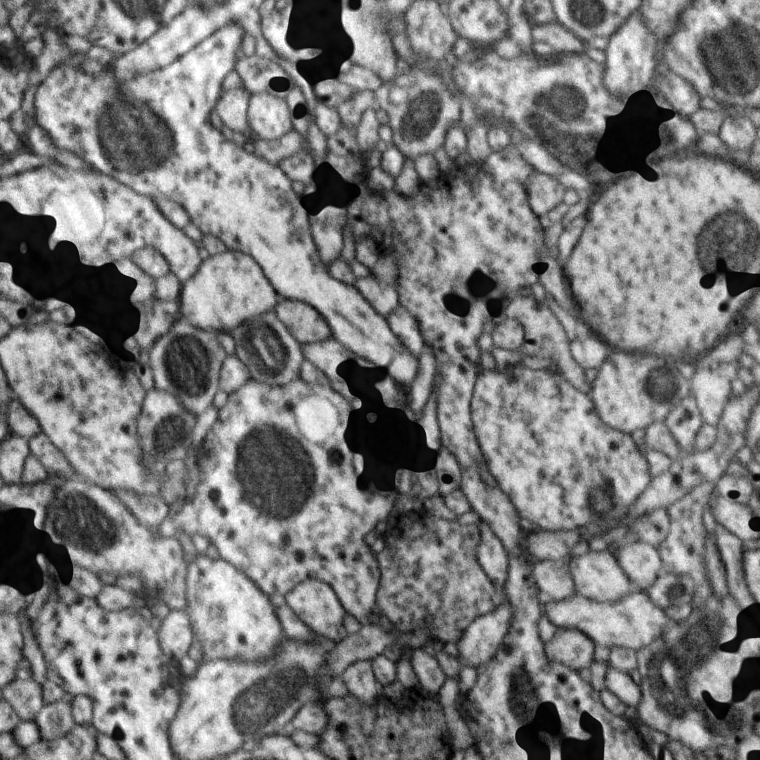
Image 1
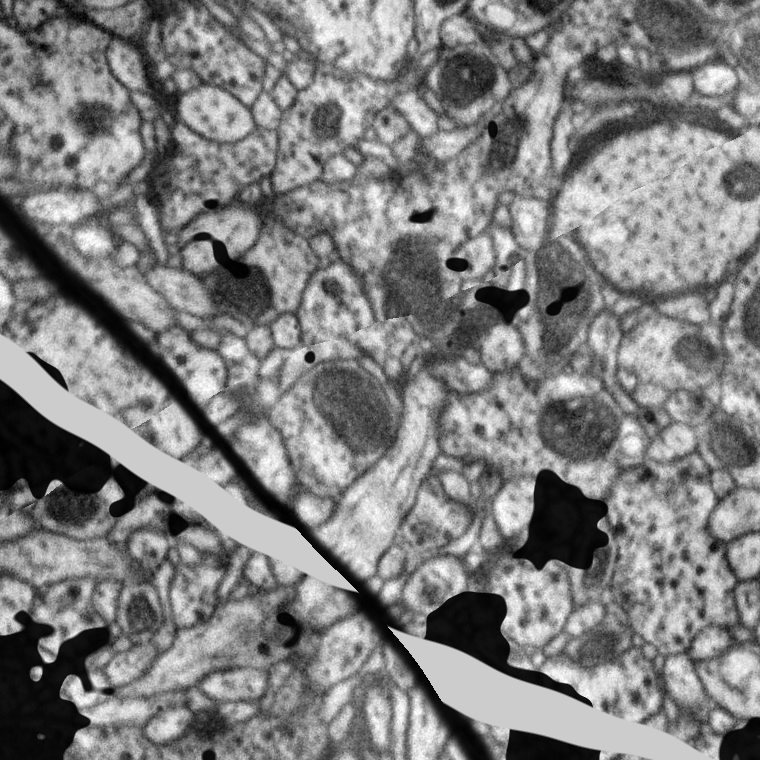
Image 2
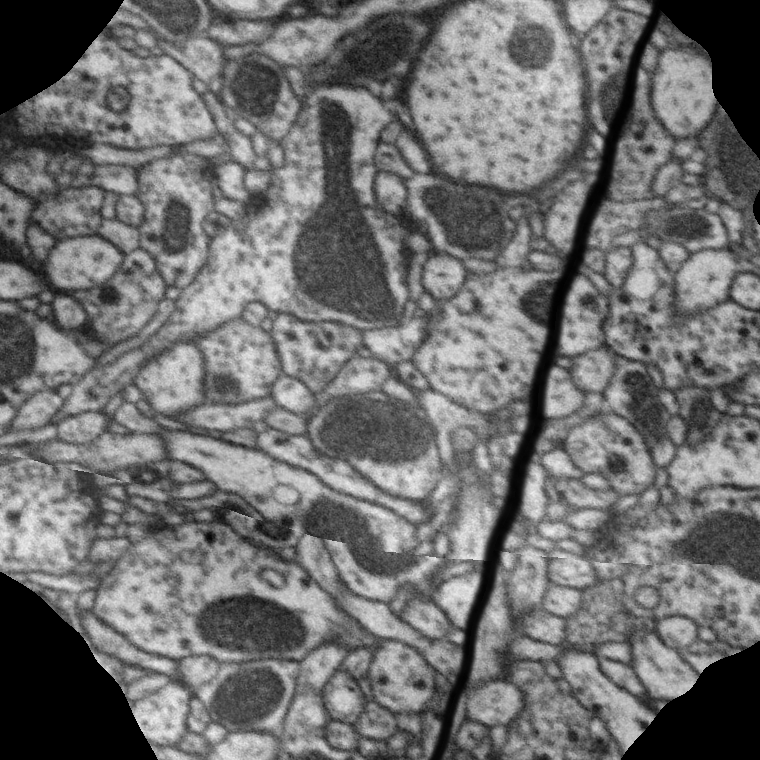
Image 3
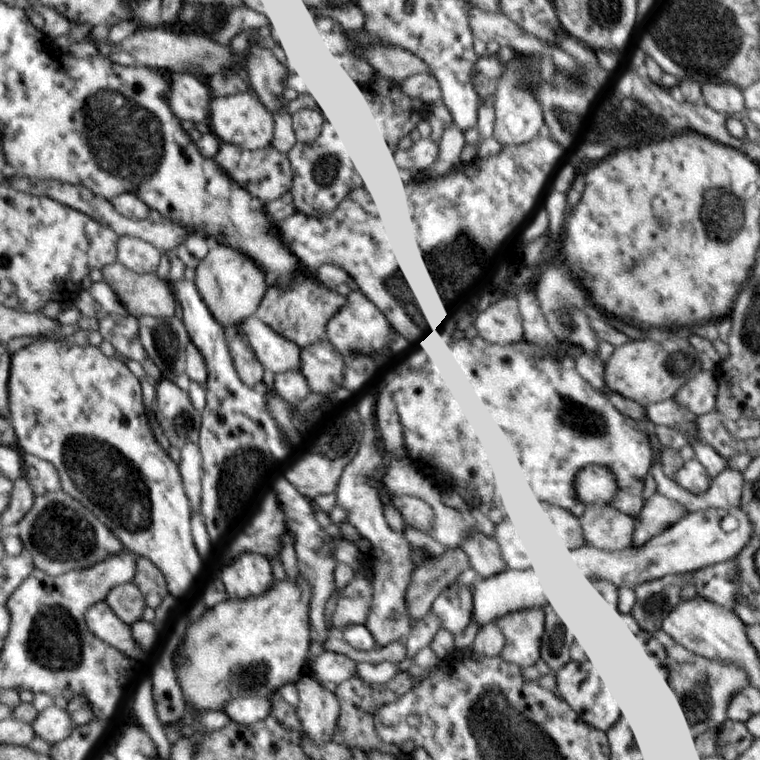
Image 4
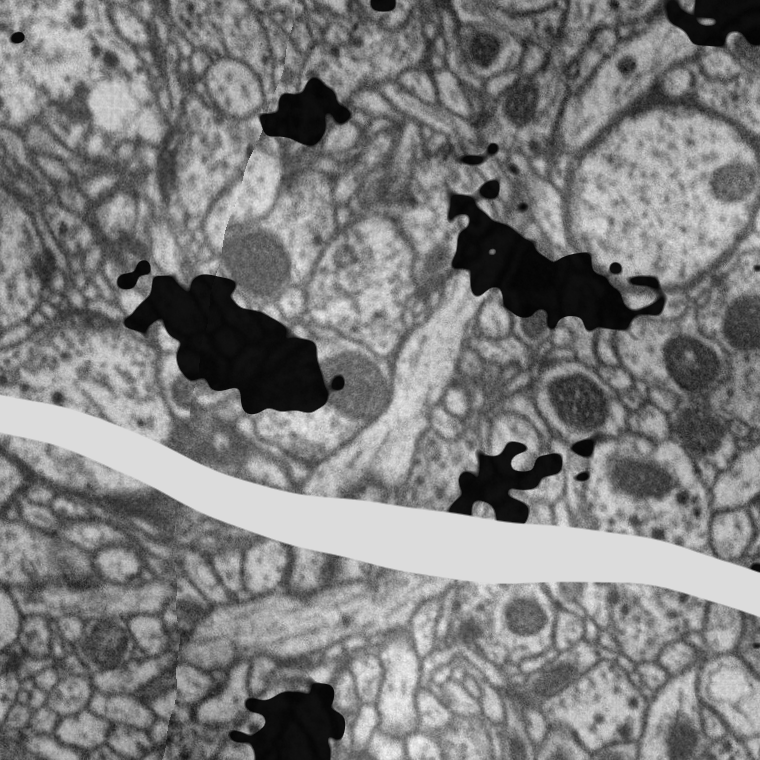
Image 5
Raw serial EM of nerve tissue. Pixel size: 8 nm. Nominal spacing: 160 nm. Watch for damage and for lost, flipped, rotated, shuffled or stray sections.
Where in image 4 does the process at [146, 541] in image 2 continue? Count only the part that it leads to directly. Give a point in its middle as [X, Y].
[128, 602]

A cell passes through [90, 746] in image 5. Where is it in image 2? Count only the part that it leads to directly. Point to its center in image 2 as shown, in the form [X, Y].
[114, 712]

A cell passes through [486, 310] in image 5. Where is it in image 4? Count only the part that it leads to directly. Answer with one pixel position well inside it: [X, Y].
[499, 326]

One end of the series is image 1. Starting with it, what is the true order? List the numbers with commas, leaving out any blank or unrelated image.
1, 4, 3, 2, 5

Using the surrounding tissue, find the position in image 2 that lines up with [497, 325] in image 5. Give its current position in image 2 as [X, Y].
[493, 363]

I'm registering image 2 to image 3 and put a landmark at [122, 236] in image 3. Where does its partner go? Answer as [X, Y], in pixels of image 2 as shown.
[268, 118]

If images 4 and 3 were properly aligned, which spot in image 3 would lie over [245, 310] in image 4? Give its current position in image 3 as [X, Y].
[214, 400]

